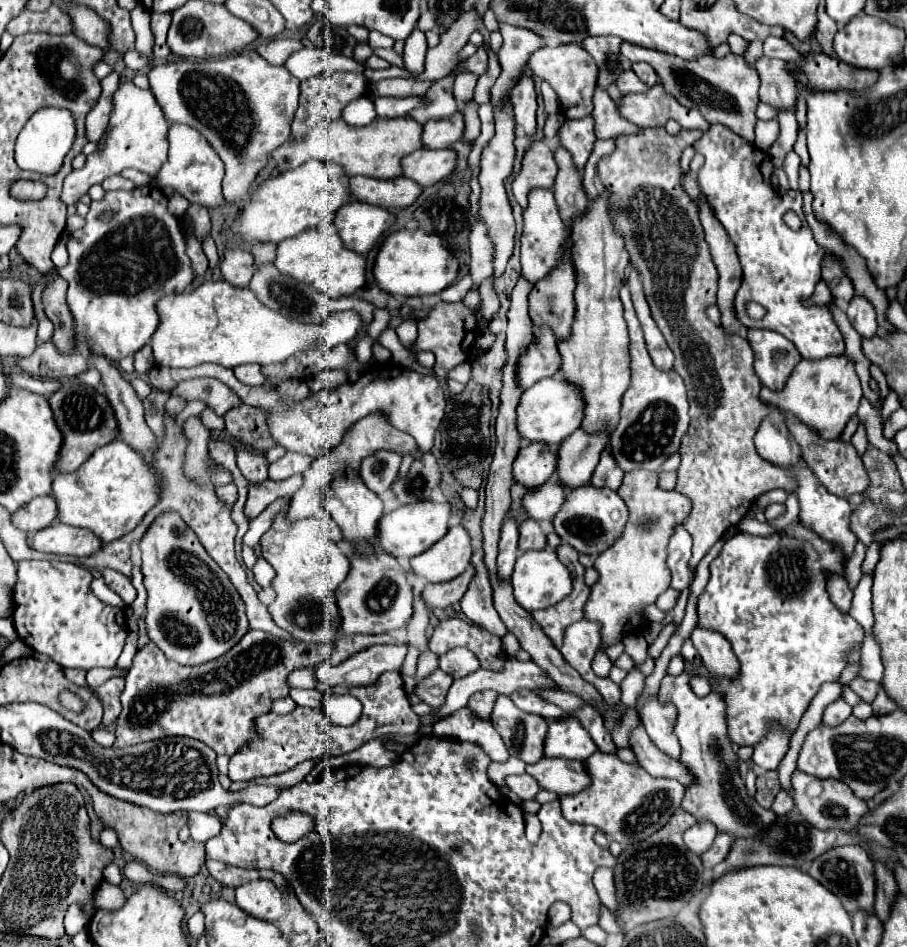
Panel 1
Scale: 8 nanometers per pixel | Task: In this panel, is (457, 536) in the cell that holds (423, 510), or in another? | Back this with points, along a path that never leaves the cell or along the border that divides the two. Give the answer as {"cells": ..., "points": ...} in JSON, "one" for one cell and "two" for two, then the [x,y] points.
{"cells":"two","points":[[407,564],[410,559],[420,555],[420,553],[424,553],[424,551],[427,551],[432,545],[440,541],[449,531],[449,526],[452,522]]}

